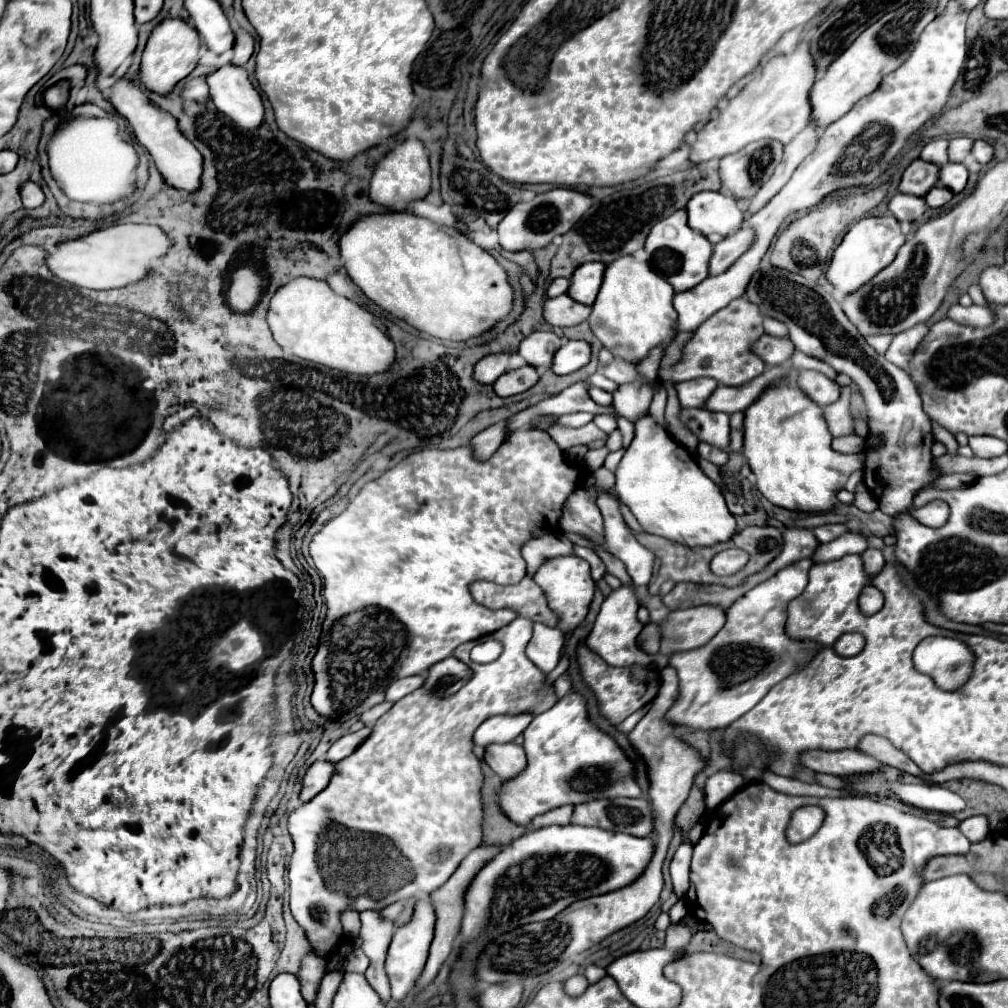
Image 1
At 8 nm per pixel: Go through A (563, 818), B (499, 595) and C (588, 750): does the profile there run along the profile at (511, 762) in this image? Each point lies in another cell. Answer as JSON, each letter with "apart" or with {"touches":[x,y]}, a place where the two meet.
{"A":"apart","B":"apart","C":{"touches":[521,770]}}

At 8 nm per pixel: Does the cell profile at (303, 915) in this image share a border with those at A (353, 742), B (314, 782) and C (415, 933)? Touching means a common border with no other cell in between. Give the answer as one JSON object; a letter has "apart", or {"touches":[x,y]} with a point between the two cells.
{"A":{"touches":[356,749]},"B":{"touches":[325,788]},"C":{"touches":[421,893]}}

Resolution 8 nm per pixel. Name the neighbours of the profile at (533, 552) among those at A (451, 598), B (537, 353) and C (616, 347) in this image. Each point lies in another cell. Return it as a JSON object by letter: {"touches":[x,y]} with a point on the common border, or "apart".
{"A":{"touches":[522,554]},"B":"apart","C":"apart"}

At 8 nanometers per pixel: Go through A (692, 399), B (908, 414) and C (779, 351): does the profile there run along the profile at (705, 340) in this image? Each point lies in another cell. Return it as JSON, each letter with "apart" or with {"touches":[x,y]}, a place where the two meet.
{"A":{"touches":[698,377]},"B":{"touches":[754,304]},"C":{"touches":[754,352]}}

